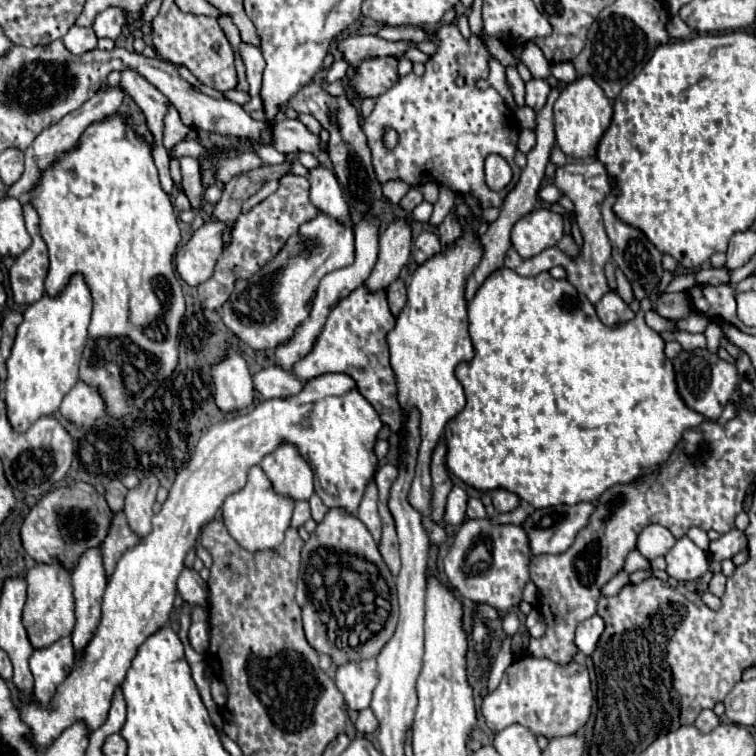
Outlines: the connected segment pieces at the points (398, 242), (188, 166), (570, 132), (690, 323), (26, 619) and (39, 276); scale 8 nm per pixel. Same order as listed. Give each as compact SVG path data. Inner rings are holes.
M394 219L388 229L380 235L380 253L376 267L366 279L370 291L388 289L392 281L398 279L404 265L408 265L412 247L412 227L408 219Z
M182 157L180 159L180 169L182 169L182 187L186 197L190 199L190 205L194 209L200 209L200 201L202 201L202 181L200 181L200 161L192 159L192 157Z
M582 75L574 83L566 85L554 103L556 121L556 145L574 159L588 159L596 155L596 145L602 133L612 121L612 101L604 95L602 87L590 77Z
M693 312L692 315L686 319L680 319L674 321L675 325L680 331L687 331L690 333L703 333L710 323L710 321L699 314L698 312Z
M52 559L52 563L38 563L34 565L28 575L28 597L24 605L22 623L28 631L28 639L32 647L48 647L50 643L58 641L64 635L70 635L76 623L74 617L74 595L72 595L72 583L70 583L70 571L58 561Z
M28 203L24 205L24 219L32 245L20 257L16 257L8 273L10 289L18 305L30 305L44 295L44 277L48 271L48 251L38 231L38 215Z

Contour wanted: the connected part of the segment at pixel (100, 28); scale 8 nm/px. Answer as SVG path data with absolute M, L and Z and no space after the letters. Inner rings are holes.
M108 7L94 19L94 31L98 37L110 37L116 39L124 25L124 11L120 7Z

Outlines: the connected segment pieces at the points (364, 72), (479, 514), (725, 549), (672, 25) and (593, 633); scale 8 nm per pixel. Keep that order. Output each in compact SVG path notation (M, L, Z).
M376 57L376 59L364 59L362 65L354 71L352 87L362 97L376 97L380 93L386 93L396 81L398 61L394 57Z
M470 499L468 501L468 519L486 519L486 509L480 499Z
M732 529L732 531L724 533L720 539L712 541L708 551L710 551L712 559L722 561L722 559L732 559L736 553L746 551L746 549L748 549L748 539L746 539L744 531Z
M672 15L672 17L670 17L670 23L668 23L668 33L670 33L674 39L686 39L686 37L690 37L692 29L690 29L678 15Z
M594 615L594 617L586 619L586 621L582 621L580 627L576 627L576 639L574 639L576 647L578 647L586 657L590 657L592 651L594 651L594 647L596 647L596 643L598 643L598 637L602 635L602 631L604 631L604 621L602 621L602 617Z

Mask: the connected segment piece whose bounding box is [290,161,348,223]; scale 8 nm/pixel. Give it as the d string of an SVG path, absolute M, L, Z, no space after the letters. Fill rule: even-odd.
M296 161L294 167L290 169L290 173L306 177L310 181L310 201L322 213L326 213L342 223L348 223L348 205L342 197L338 179L330 169L326 169L322 165L314 167L314 169L306 169L304 165L300 165Z

